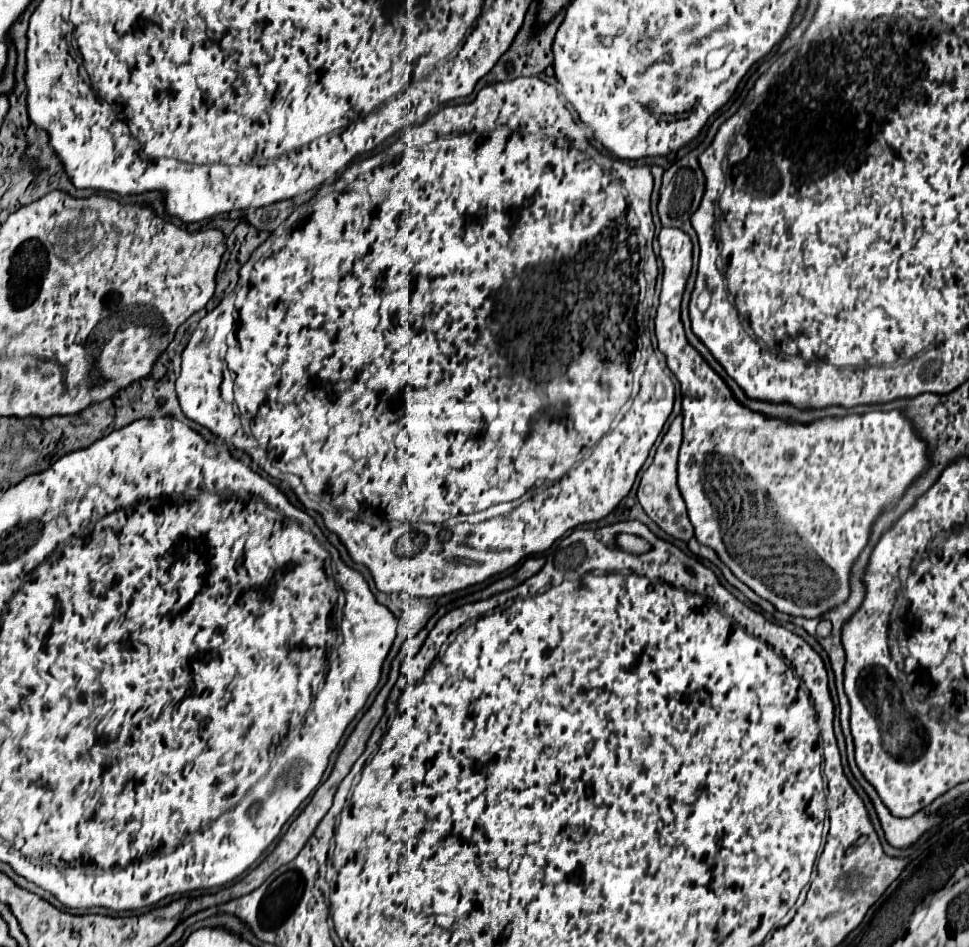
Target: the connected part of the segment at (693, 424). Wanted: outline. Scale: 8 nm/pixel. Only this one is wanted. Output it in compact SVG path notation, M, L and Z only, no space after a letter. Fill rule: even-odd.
M662 228L660 236L660 258L664 262L664 274L662 274L662 294L660 294L660 306L656 312L656 338L658 338L658 348L666 354L666 362L668 368L674 372L674 376L680 380L682 386L682 416L684 416L684 440L682 440L682 448L680 448L680 458L678 458L678 488L682 492L682 498L688 506L688 516L690 522L694 526L694 536L698 542L702 542L704 546L710 546L718 558L732 570L732 574L744 582L748 588L752 588L760 598L768 600L770 604L776 606L776 610L790 614L790 616L802 616L802 618L814 618L814 616L822 616L822 612L828 612L830 608L836 608L838 604L846 602L850 598L850 572L854 562L858 560L858 556L862 554L862 550L868 546L870 534L872 534L872 526L874 522L890 508L894 508L900 498L904 496L904 492L912 486L912 482L916 478L920 478L924 472L930 470L932 460L928 454L928 446L926 442L918 436L912 420L902 412L902 410L890 410L890 412L868 412L868 414L850 414L844 418L820 418L808 424L796 422L796 420L784 420L784 418L770 418L762 412L752 412L750 408L746 408L744 404L740 404L732 390L726 386L726 382L708 366L708 362L700 356L700 352L696 348L690 346L690 342L684 336L684 326L680 320L680 304L682 304L682 294L686 290L686 280L690 276L692 270L692 242L686 236L686 232L678 230L678 228ZM770 496L804 496L806 502L814 502L812 506L816 506L816 514L812 512L812 518L816 518L816 524L812 522L812 526L800 524L796 528L792 528L790 524L782 524L778 522L778 518L774 514L770 514Z

